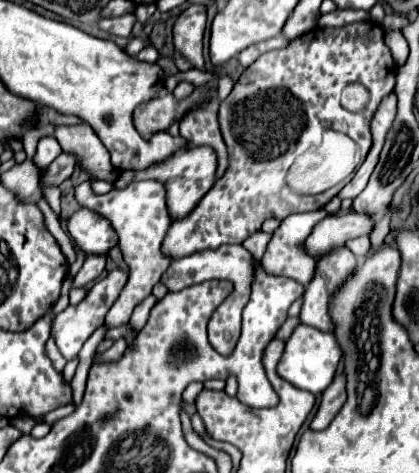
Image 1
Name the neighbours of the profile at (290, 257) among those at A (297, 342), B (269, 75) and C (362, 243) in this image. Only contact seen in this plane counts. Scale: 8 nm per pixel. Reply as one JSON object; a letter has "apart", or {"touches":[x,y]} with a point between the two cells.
{"A":"apart","B":{"touches":[302,212]},"C":"apart"}

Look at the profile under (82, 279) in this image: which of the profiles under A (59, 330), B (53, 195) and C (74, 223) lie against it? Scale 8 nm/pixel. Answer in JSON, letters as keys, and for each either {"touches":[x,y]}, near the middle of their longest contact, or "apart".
{"A":{"touches":[96,280]},"B":"apart","C":{"touches":[96,253]}}

